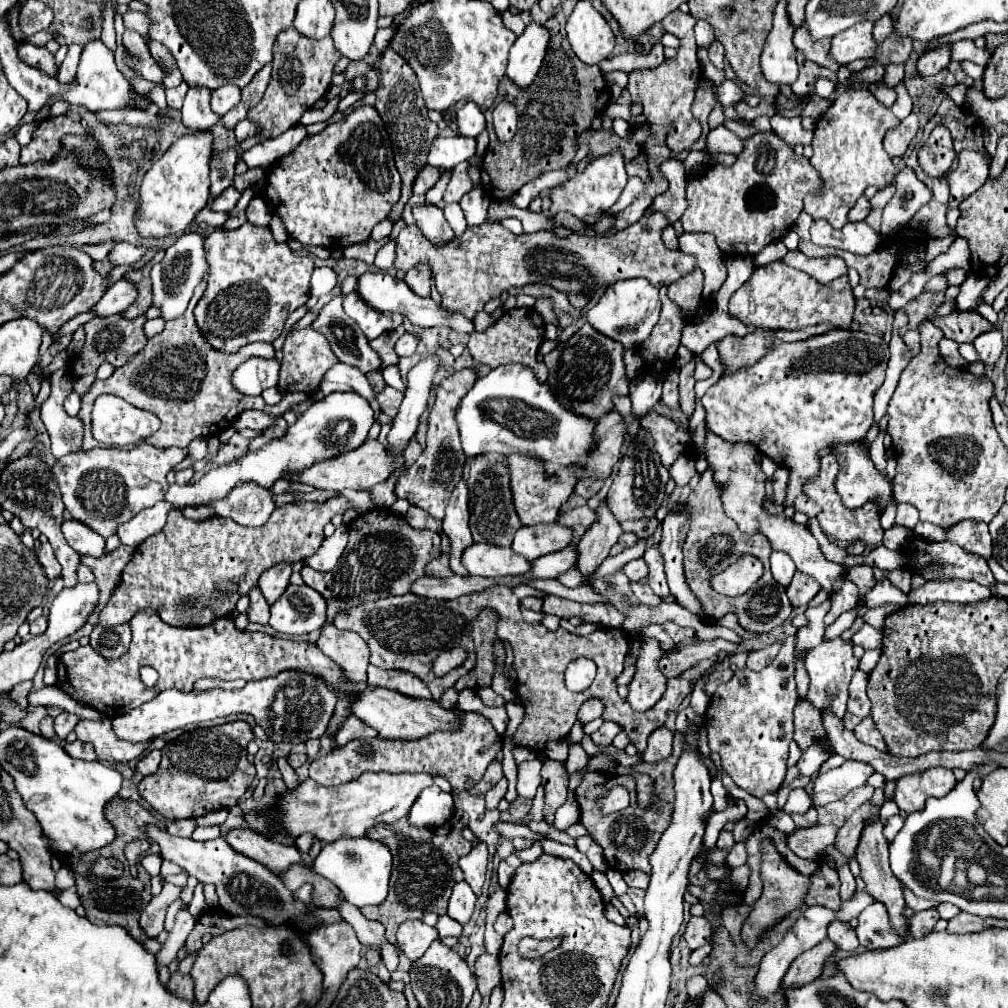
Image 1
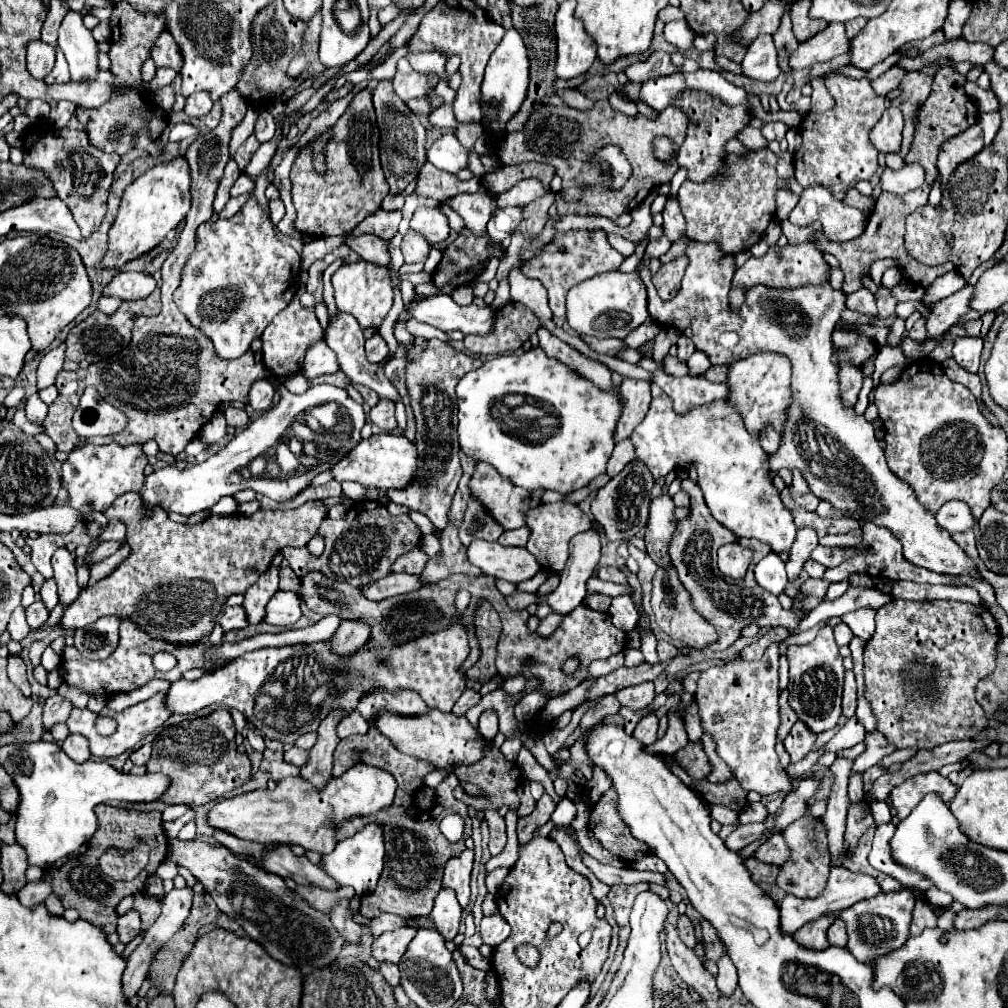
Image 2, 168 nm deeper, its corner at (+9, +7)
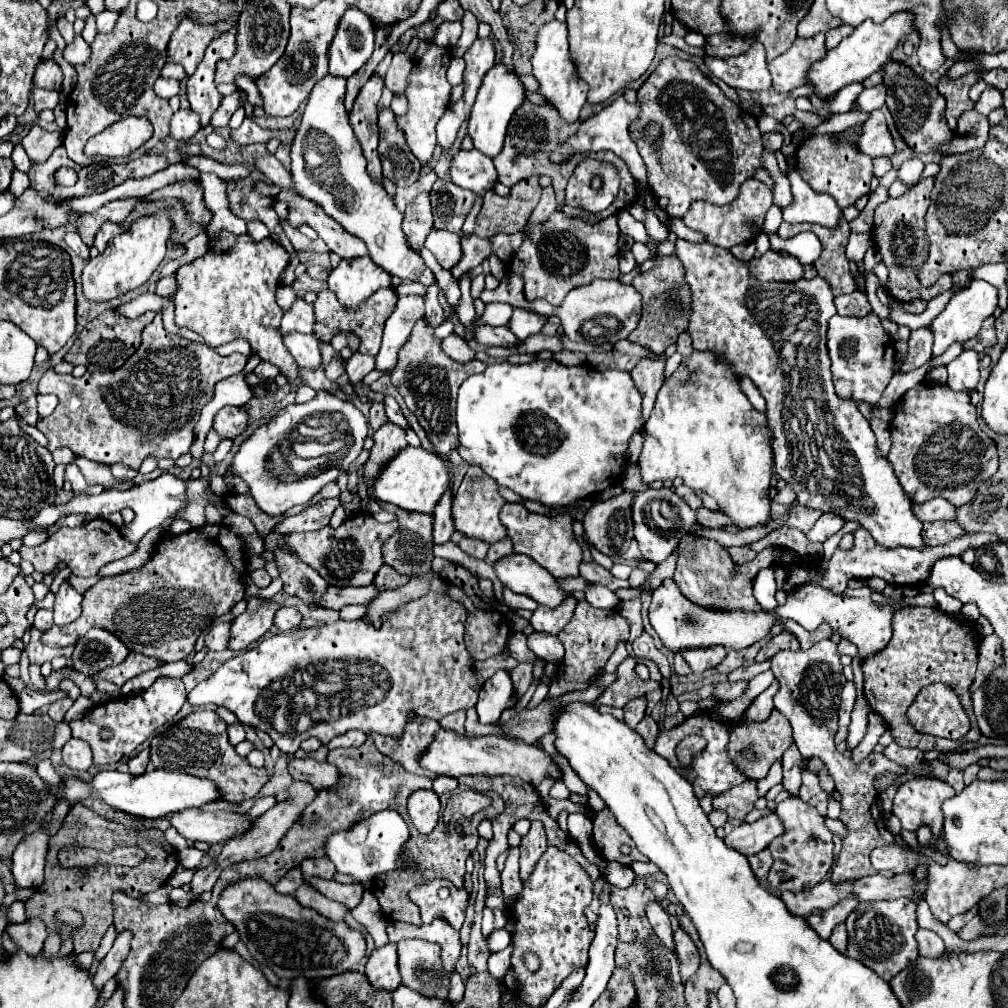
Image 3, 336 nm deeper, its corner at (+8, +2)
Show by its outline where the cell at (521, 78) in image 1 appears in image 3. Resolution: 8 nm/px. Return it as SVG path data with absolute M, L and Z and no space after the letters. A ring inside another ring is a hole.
M498 62L484 78L470 120L468 120L468 136L474 142L474 148L478 152L482 152L488 158L494 158L504 144L504 136L506 136L506 128L510 122L510 116L518 110L518 104L522 104L524 100L524 86L518 80L518 76L514 72L506 72L506 68L502 68L502 62Z

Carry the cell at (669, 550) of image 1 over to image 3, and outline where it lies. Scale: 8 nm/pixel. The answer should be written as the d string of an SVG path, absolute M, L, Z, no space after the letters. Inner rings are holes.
M712 648L712 650L690 650L690 652L682 652L684 660L688 662L690 670L694 674L702 674L704 670L710 670L710 668L716 668L724 656L726 656L726 650L724 648Z

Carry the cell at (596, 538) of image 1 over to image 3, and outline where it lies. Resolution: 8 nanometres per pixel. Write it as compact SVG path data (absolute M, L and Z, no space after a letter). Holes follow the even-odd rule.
M566 598L558 608L542 608L538 606L530 618L530 624L536 632L546 632L546 634L558 634L570 620L574 612L574 598Z

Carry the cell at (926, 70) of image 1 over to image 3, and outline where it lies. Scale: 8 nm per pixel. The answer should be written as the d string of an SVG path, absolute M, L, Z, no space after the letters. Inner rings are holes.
M878 84L872 88L864 88L862 94L858 96L858 110L864 114L870 114L872 110L878 110L884 106L884 98L886 98L886 86Z

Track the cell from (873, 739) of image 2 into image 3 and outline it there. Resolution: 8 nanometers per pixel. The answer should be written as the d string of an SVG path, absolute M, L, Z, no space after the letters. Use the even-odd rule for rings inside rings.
M896 742L890 744L890 746L886 746L884 754L886 754L890 760L898 762L898 764L906 764L908 768L910 768L910 766L916 766L916 764L920 764L920 762L924 760L924 752L922 752L922 750L902 748L902 746L898 746Z

